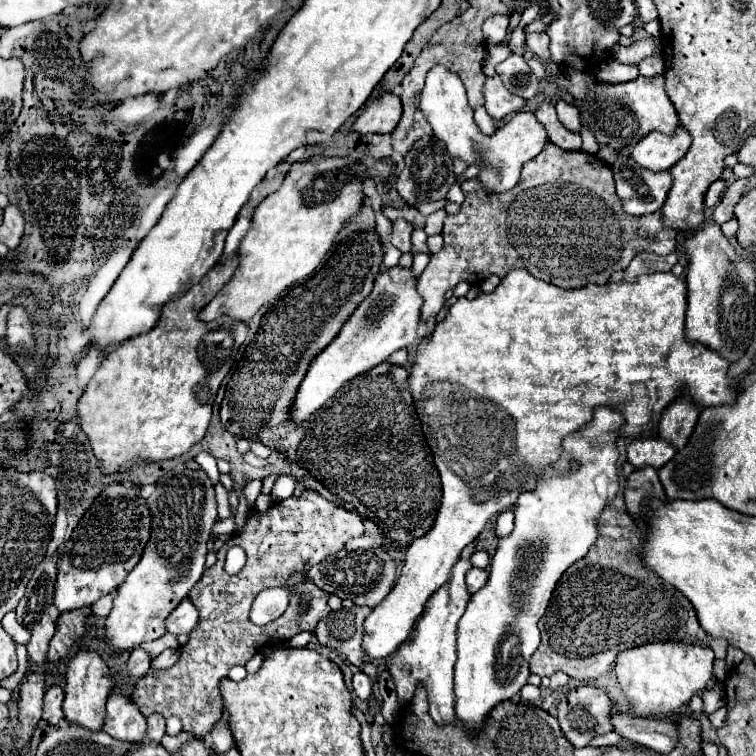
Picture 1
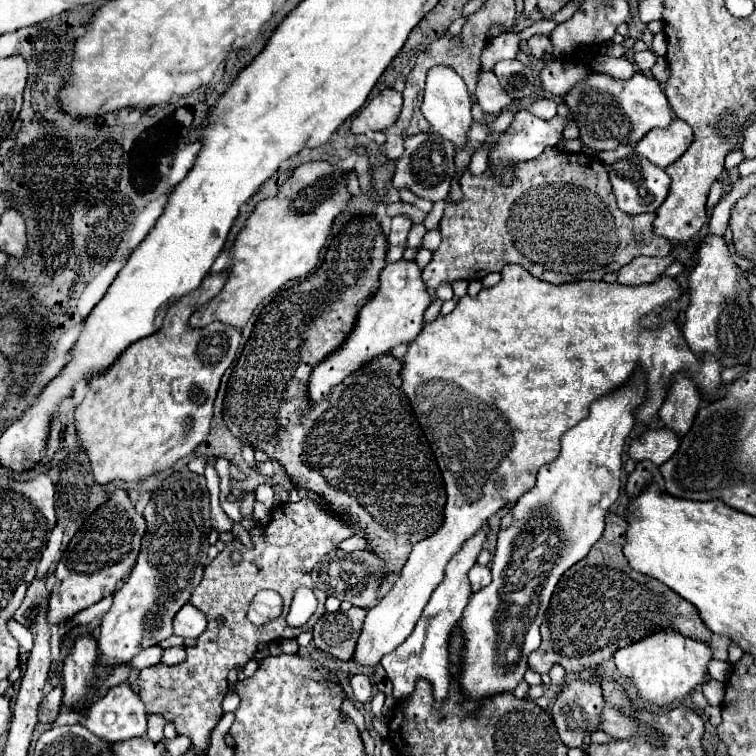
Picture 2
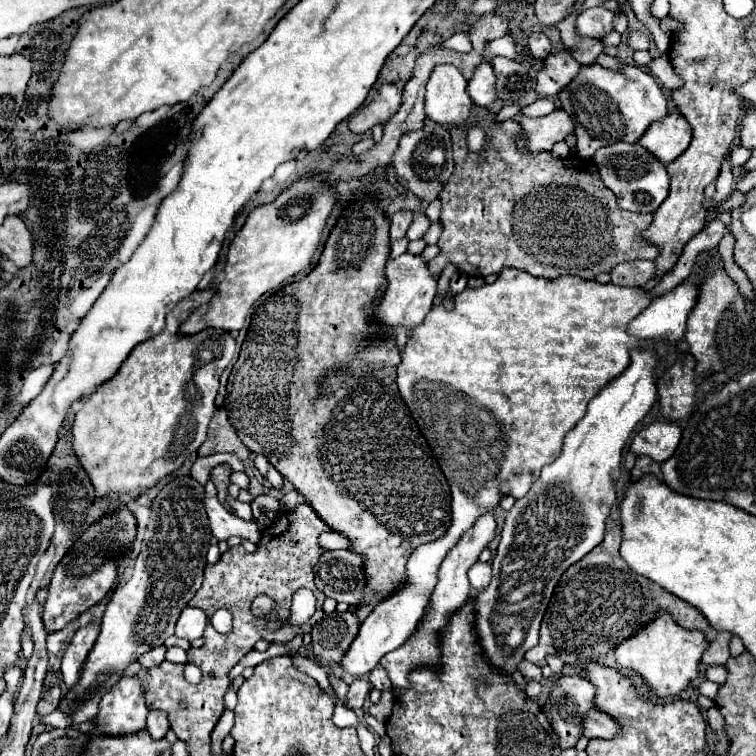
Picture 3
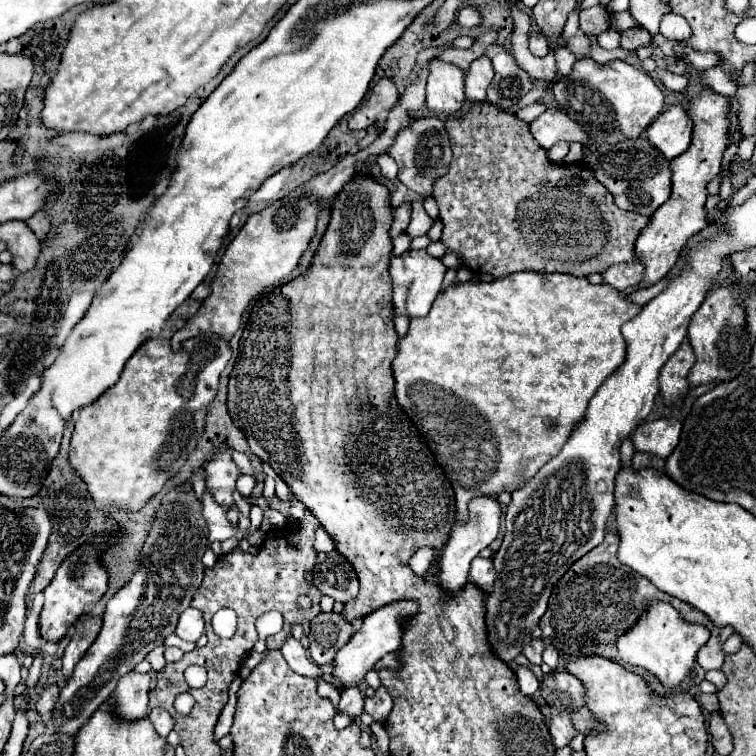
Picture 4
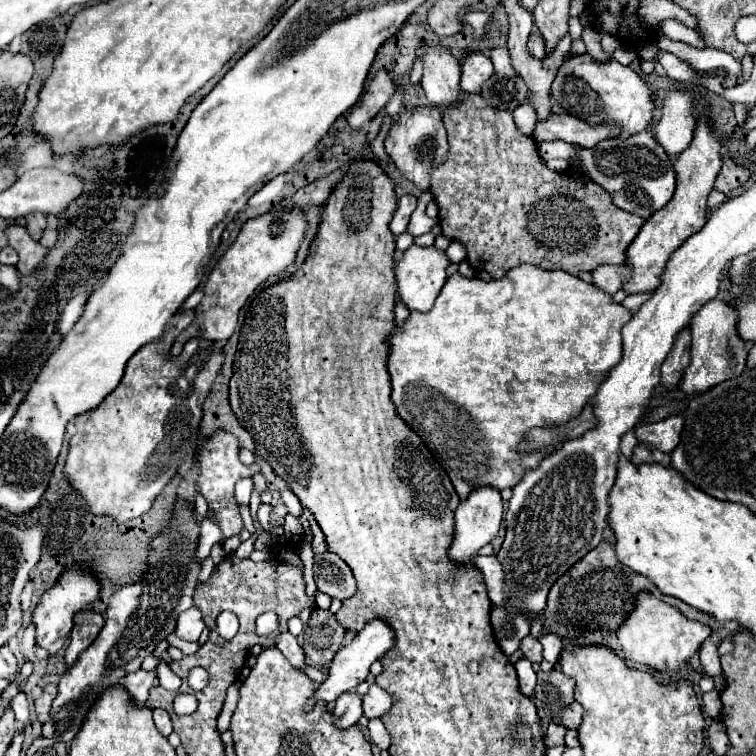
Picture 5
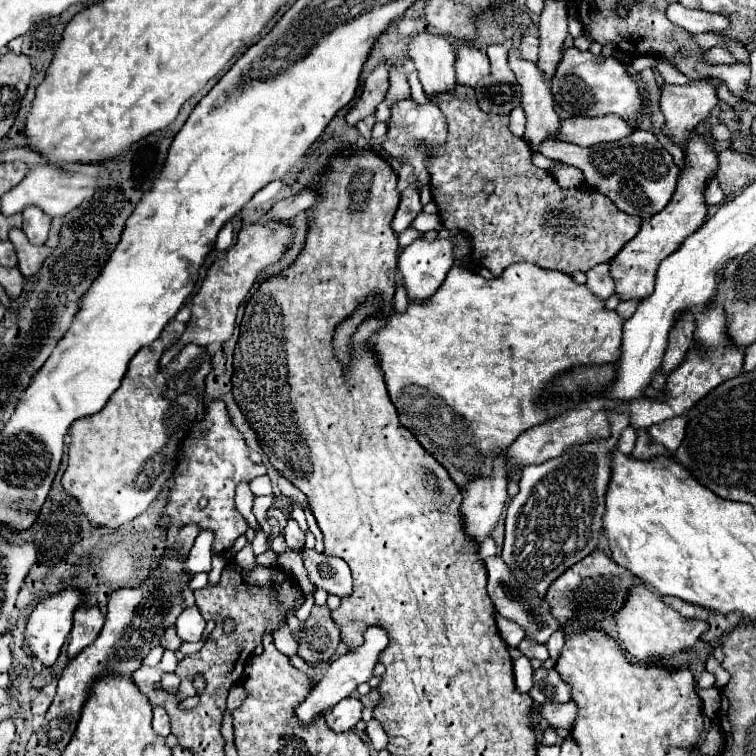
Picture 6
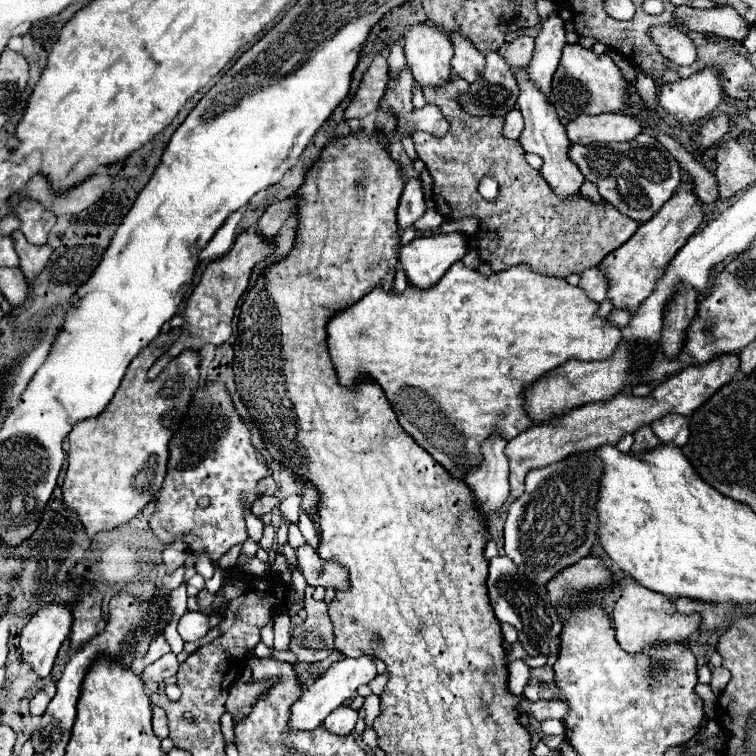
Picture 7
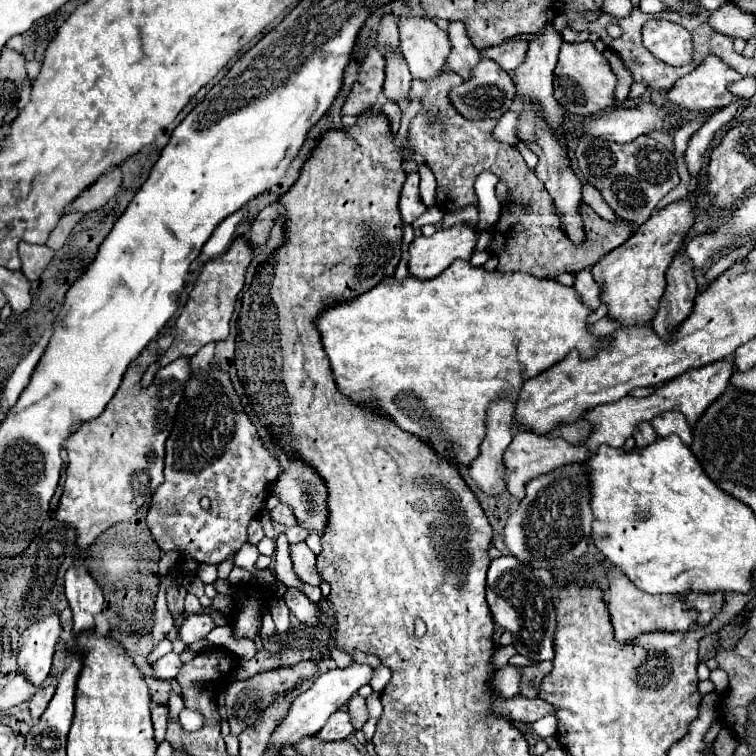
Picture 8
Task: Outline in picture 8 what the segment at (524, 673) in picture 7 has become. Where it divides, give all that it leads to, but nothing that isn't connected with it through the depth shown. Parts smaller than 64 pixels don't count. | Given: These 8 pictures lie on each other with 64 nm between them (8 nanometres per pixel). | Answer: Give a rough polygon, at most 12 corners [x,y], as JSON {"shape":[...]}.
{"shape":[[506,664],[492,686],[500,698],[520,694],[522,668]]}

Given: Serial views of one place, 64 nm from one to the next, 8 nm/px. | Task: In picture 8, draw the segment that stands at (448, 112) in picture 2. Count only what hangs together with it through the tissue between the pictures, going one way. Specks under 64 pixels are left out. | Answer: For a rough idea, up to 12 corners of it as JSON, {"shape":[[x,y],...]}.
{"shape":[[432,18],[398,22],[400,50],[418,80],[446,68],[450,40]]}

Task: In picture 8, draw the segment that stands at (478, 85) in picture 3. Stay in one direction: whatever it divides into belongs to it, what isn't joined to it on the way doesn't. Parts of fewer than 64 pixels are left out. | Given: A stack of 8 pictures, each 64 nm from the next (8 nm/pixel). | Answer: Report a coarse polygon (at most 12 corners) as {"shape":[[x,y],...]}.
{"shape":[[450,22],[448,68],[464,80],[482,60],[462,22]]}

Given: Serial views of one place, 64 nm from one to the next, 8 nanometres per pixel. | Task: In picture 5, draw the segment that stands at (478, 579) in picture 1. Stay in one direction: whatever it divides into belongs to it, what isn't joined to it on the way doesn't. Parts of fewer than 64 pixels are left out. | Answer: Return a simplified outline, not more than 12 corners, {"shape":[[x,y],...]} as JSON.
{"shape":[[474,556],[474,568],[482,574],[488,596],[504,604],[504,572],[496,556]]}

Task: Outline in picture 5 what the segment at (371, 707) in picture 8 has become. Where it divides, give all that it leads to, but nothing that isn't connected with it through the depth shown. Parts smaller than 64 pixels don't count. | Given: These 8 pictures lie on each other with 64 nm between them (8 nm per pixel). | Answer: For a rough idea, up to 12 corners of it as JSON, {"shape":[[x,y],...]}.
{"shape":[[370,720],[370,738],[380,750],[390,748],[382,720]]}

